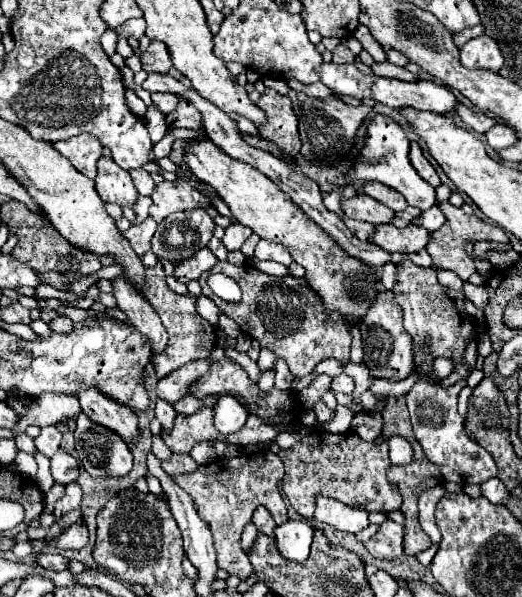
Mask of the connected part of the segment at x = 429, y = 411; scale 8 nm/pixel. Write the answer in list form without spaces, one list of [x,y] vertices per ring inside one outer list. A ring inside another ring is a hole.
[[[421,379],[407,393],[407,409],[411,415],[415,437],[421,443],[425,457],[441,469],[445,481],[455,481],[459,485],[475,485],[497,477],[497,463],[493,461],[489,451],[485,451],[479,443],[471,441],[465,435],[463,417],[457,411],[457,397],[465,385],[467,381],[461,379],[453,387],[441,389],[437,387],[437,379]]]

